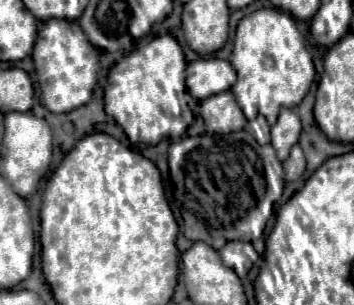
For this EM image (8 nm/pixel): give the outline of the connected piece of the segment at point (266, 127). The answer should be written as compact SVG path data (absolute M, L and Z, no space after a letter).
M258 115L252 121L248 121L243 131L251 133L253 138L260 145L270 142L270 125L262 115Z

